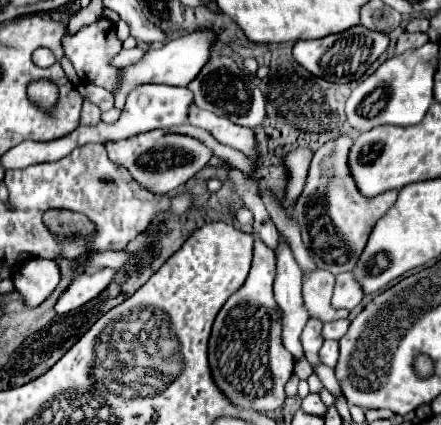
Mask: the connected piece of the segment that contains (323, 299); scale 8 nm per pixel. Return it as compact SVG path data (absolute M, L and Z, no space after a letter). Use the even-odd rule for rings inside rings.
M315 270L307 276L303 276L303 300L313 318L319 318L321 322L331 322L339 318L347 318L349 310L337 310L331 306L333 296L333 282L335 276L323 270Z

